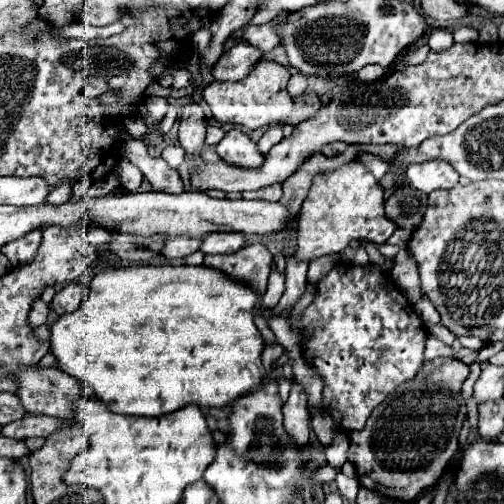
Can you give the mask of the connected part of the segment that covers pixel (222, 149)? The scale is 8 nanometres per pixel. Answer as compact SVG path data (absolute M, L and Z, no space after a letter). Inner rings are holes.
M232 129L224 135L224 139L216 145L216 153L230 165L240 165L240 167L262 165L262 155L256 149L256 143L238 129Z

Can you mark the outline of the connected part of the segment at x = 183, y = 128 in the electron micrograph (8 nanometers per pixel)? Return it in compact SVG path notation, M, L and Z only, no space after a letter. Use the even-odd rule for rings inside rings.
M192 103L186 105L184 109L192 109L188 111L188 115L182 117L180 123L180 145L188 155L200 155L200 151L204 149L204 137L206 137L206 127L204 127L204 111L200 105Z

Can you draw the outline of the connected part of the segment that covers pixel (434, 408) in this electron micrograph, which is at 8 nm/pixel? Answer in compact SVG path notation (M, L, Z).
M436 357L432 361L426 361L412 381L402 383L372 411L362 431L350 433L348 461L354 463L358 479L364 487L392 501L412 503L418 495L424 493L424 489L430 489L432 485L438 483L438 479L442 477L444 469L450 465L458 449L458 433L466 417L466 405L460 397L460 387L466 375L468 375L468 365L454 357Z

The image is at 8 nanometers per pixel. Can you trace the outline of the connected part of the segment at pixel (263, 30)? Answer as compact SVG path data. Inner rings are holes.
M272 21L266 23L266 25L252 25L250 23L250 25L244 27L242 41L250 43L250 45L256 45L260 51L270 51L280 43L280 39L278 39L278 35L272 27L274 27Z

